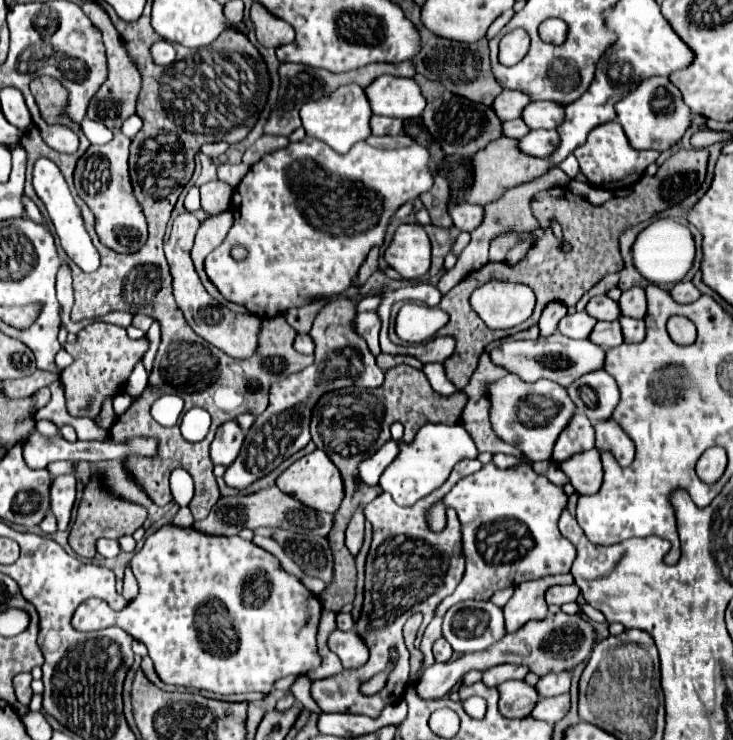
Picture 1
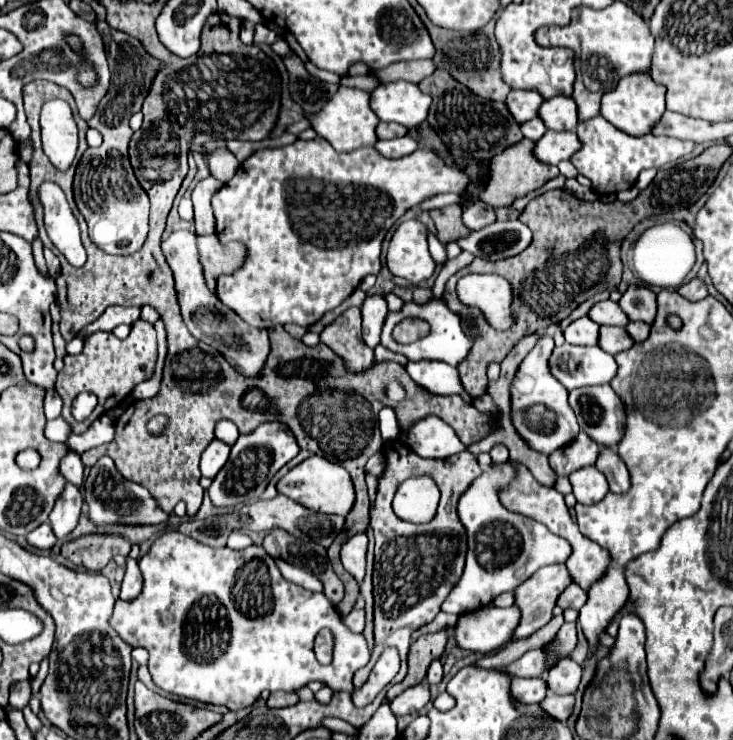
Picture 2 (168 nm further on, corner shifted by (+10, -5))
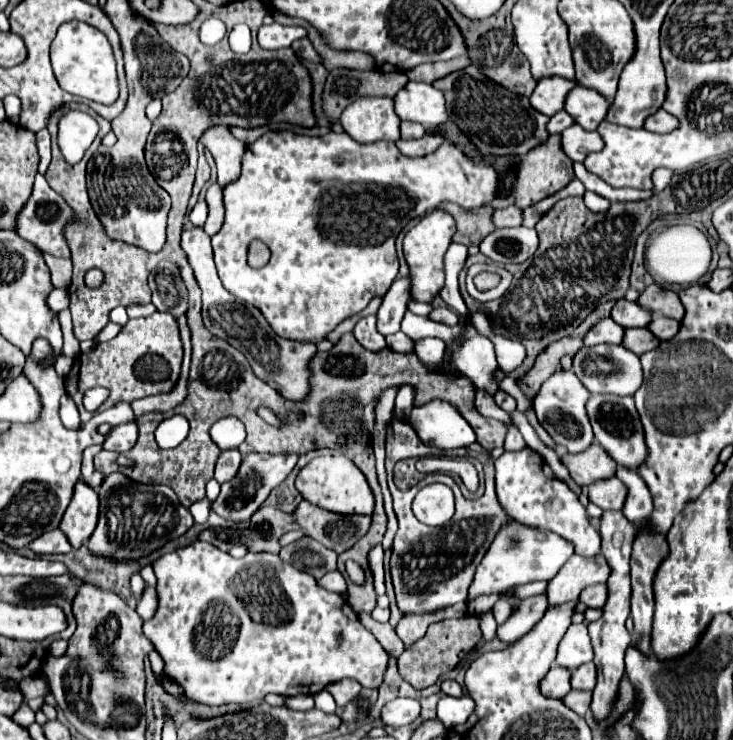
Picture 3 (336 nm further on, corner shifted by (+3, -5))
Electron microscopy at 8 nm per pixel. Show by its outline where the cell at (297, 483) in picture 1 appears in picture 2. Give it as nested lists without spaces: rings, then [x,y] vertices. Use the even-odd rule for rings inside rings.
[[[312,455],[294,469],[290,469],[276,483],[276,491],[294,499],[296,503],[302,503],[310,511],[326,513],[326,515],[348,515],[354,503],[354,485],[348,471],[338,463],[330,463],[328,459],[322,459],[318,455]]]

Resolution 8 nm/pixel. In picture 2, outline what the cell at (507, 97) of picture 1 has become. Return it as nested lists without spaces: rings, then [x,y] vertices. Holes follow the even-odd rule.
[[[510,91],[506,97],[506,107],[516,123],[524,123],[536,117],[536,107],[540,107],[544,99],[536,91]]]

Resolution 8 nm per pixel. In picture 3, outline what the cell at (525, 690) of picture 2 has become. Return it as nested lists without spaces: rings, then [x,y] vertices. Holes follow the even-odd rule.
[[[559,665],[551,667],[541,687],[543,687],[543,695],[547,697],[559,697],[559,699],[565,697],[571,691],[571,669],[559,667]]]

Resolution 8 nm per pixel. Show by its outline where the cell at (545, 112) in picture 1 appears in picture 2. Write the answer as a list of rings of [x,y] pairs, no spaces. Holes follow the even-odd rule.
[[[552,97],[538,107],[538,117],[546,129],[574,131],[576,129],[576,103],[572,97]]]

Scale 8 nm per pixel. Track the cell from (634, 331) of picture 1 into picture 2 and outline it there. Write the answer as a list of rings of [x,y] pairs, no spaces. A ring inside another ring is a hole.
[[[630,321],[630,323],[626,325],[626,331],[628,331],[628,335],[632,335],[634,343],[642,343],[642,341],[648,337],[650,325],[648,325],[648,323],[636,323],[636,321]]]

